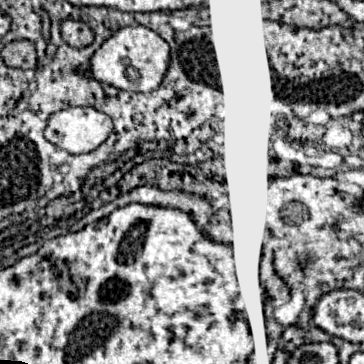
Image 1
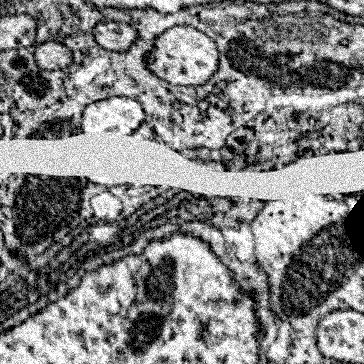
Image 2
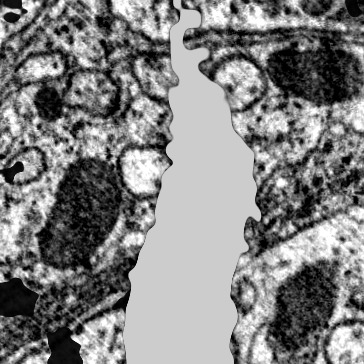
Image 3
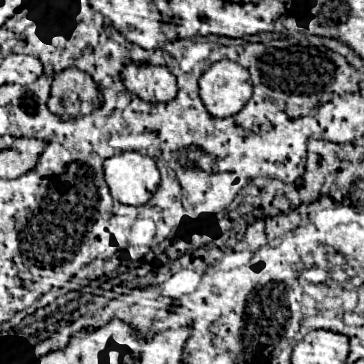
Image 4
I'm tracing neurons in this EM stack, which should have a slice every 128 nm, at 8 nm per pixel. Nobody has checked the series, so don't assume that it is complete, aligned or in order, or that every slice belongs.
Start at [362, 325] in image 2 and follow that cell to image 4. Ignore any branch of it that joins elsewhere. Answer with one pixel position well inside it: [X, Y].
[321, 354]

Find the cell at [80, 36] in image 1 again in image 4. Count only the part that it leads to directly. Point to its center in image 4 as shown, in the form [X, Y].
[155, 85]

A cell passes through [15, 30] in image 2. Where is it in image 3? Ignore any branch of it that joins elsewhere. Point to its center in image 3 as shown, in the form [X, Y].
[41, 67]

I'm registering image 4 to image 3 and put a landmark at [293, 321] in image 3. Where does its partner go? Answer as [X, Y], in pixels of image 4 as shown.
[270, 318]

